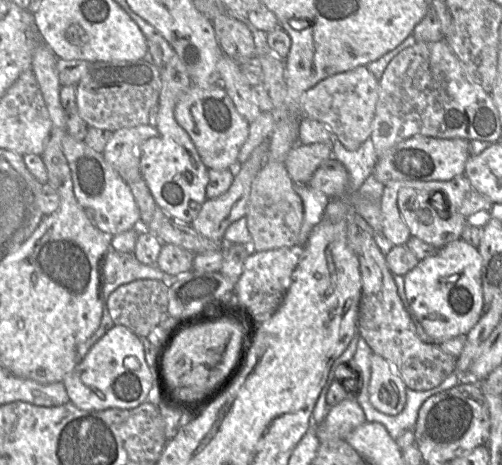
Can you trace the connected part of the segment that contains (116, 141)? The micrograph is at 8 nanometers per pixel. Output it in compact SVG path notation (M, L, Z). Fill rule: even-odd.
M149 124L119 129L113 132L112 137L107 142L102 153L103 157L127 184L133 183L142 178L140 173L139 147L144 141L157 135L157 128Z

